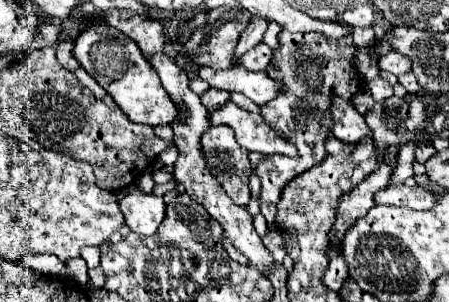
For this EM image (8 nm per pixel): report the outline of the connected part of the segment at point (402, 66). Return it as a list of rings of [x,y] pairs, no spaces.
[[[393,50],[393,52],[389,52],[387,56],[383,56],[379,60],[379,68],[387,70],[387,72],[391,72],[395,76],[401,76],[405,72],[411,72],[411,60],[407,56],[403,56],[403,54]]]

